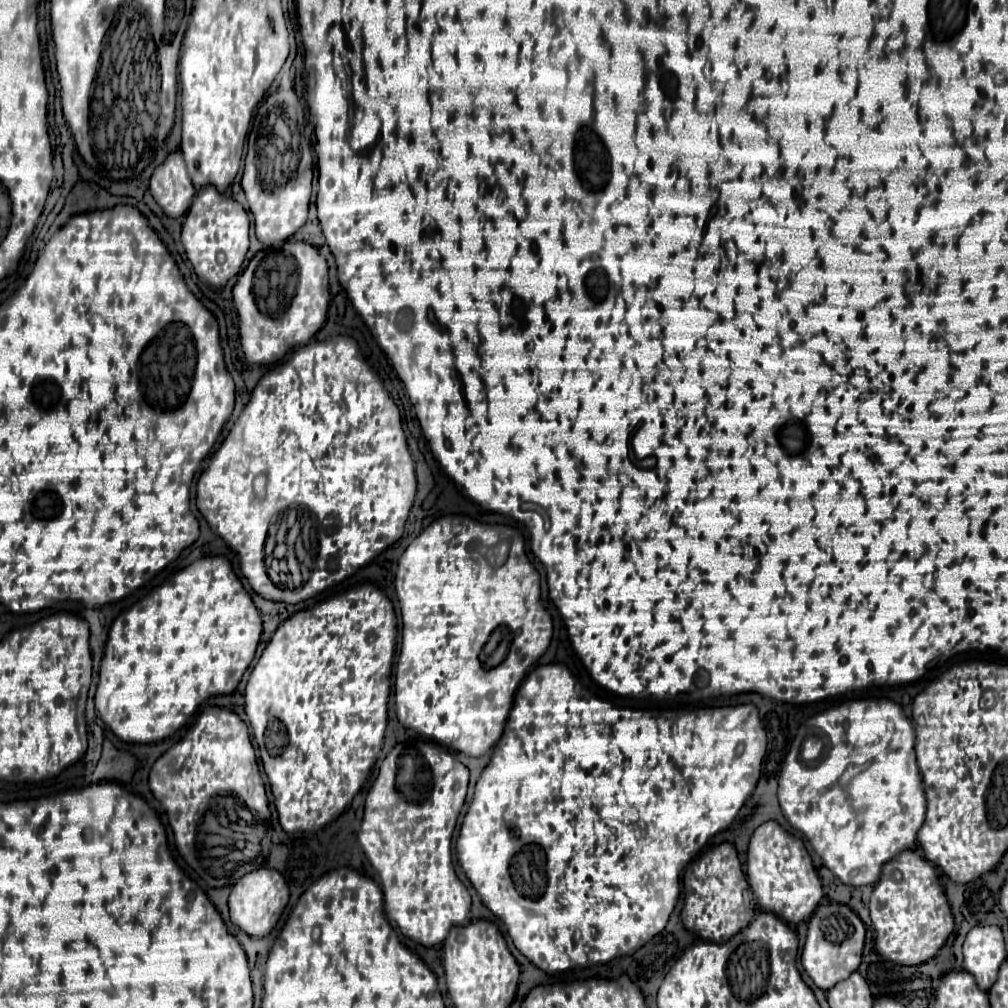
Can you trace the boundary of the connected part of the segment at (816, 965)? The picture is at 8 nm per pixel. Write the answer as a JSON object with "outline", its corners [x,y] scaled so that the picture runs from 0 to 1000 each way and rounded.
{"outline":[[[815,896],[802,916],[802,930],[794,947],[798,963],[804,967],[810,979],[821,983],[831,973],[837,973],[847,965],[855,953],[859,920],[855,912],[839,898]]]}

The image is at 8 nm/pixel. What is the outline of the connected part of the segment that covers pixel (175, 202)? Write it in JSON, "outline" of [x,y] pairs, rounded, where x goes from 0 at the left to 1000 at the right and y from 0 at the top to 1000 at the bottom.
{"outline":[[[179,150],[169,152],[153,170],[149,178],[149,191],[167,215],[175,217],[187,209],[194,188],[185,172],[185,162],[181,160]]]}

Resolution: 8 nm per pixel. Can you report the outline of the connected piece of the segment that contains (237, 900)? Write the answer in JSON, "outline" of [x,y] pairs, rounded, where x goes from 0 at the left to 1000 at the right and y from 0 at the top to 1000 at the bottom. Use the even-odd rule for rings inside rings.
{"outline":[[[260,860],[260,862],[254,862],[252,866],[246,866],[230,880],[228,912],[242,926],[246,926],[250,930],[264,930],[274,920],[284,896],[286,896],[286,878],[284,878],[282,870],[272,862]]]}

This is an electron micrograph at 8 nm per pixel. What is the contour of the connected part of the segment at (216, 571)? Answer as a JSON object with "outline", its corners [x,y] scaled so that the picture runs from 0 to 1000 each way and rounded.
{"outline":[[[202,553],[122,606],[109,622],[99,660],[95,705],[123,737],[155,737],[175,727],[185,713],[208,691],[228,689],[248,656],[260,630],[258,606],[232,570],[226,555]]]}

